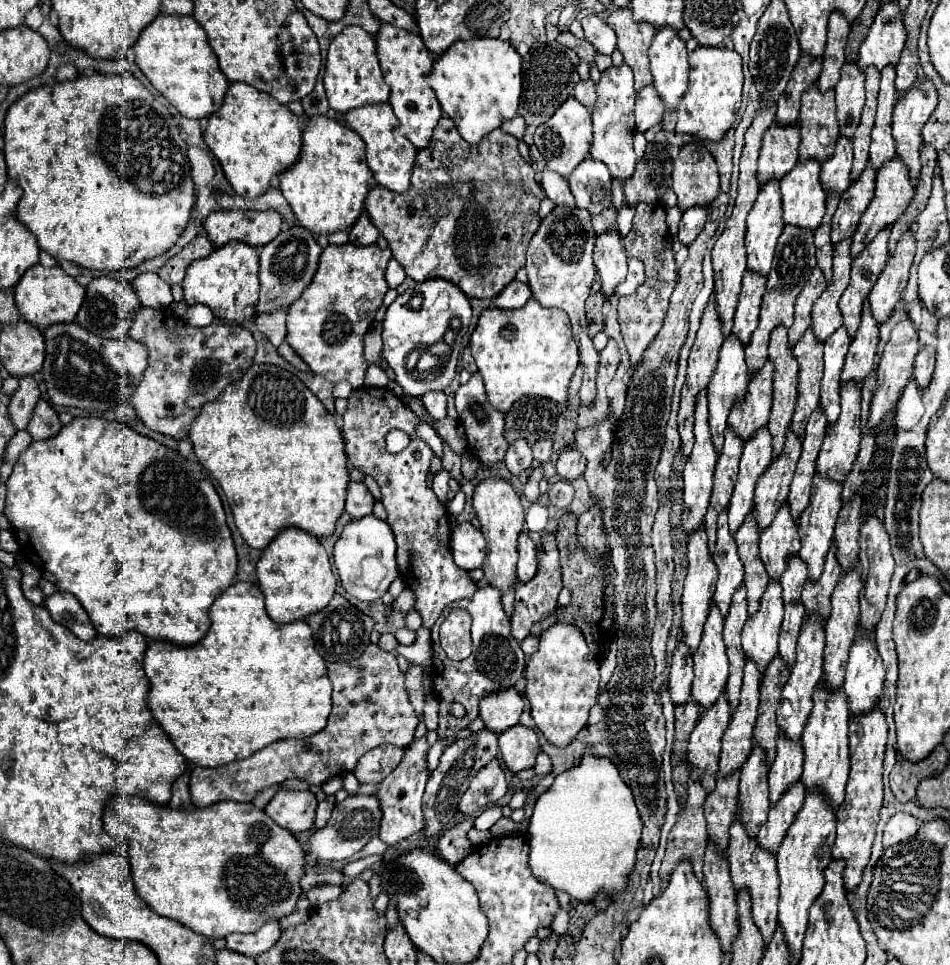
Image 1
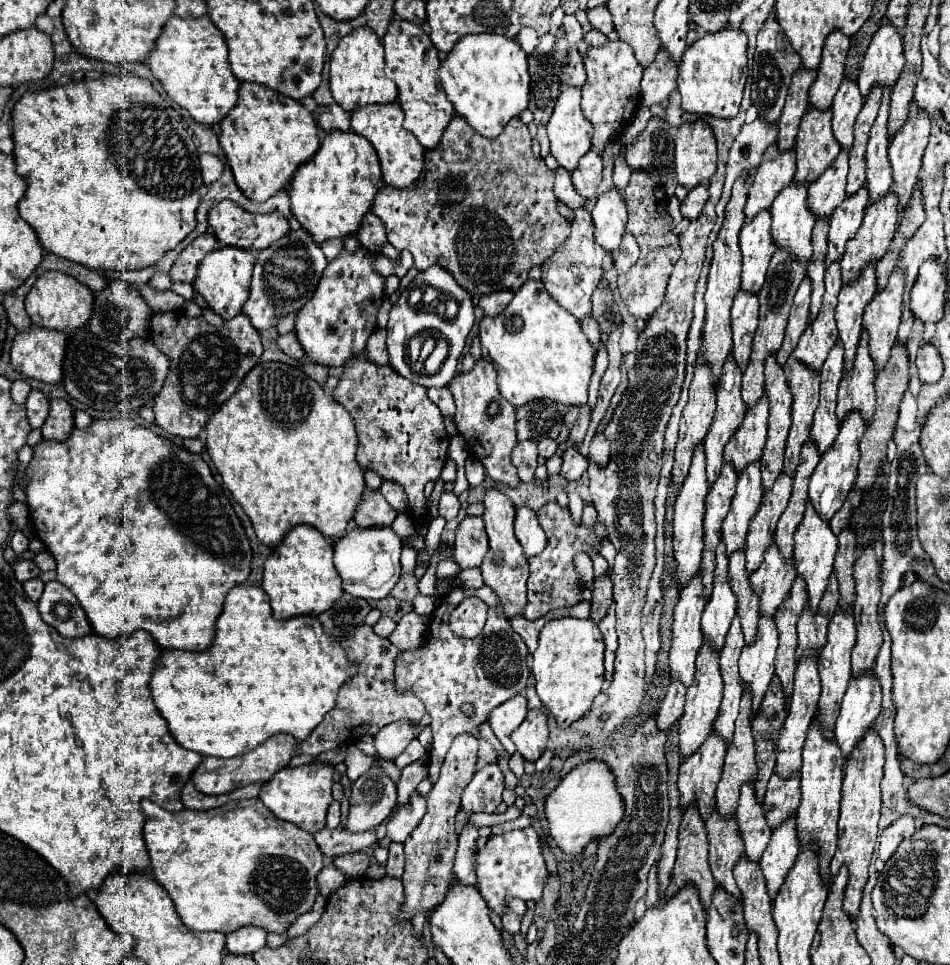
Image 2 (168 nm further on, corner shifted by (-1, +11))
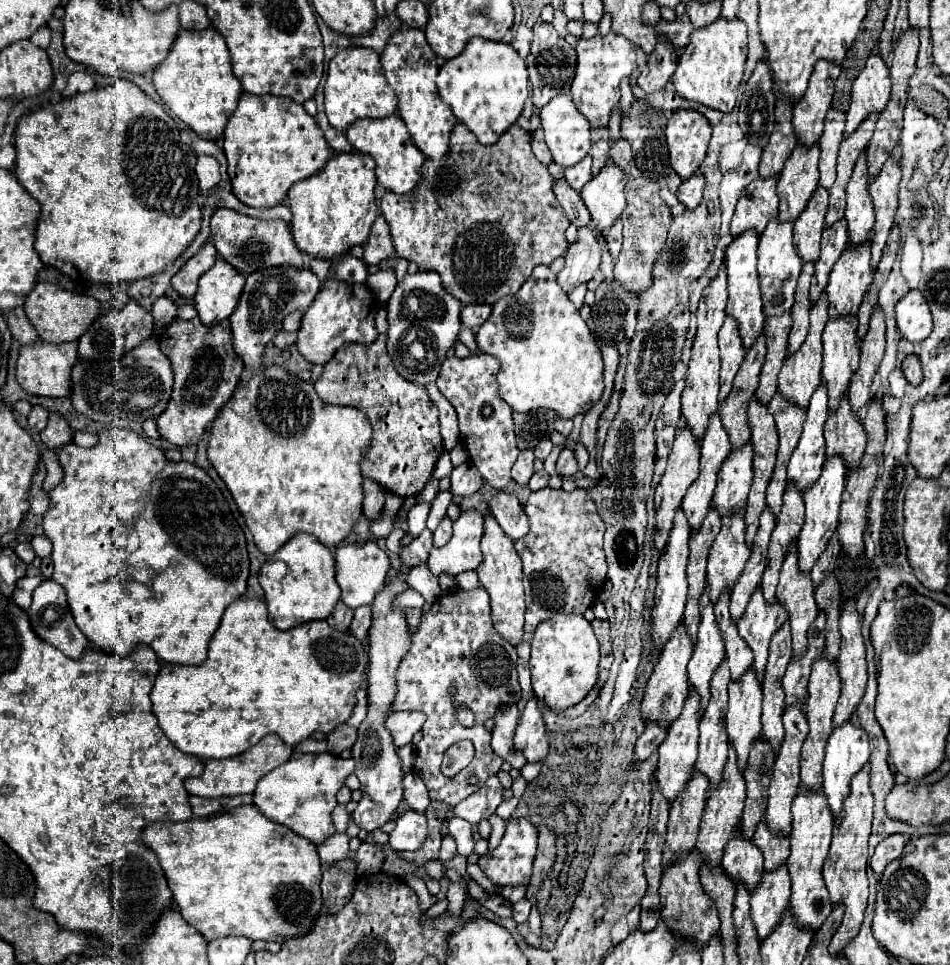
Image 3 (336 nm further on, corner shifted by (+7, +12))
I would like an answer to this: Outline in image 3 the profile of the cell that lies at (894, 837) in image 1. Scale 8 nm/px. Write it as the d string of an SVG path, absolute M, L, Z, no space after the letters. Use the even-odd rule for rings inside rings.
M894 834L894 836L888 836L886 840L882 840L876 846L876 852L874 852L872 860L870 860L870 866L872 866L874 874L880 876L890 862L900 858L906 844L908 844L908 836L902 836L902 834Z

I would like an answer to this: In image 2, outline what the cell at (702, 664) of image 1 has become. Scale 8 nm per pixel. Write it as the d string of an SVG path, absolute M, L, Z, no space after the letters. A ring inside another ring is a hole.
M704 641L702 647L700 647L700 651L698 651L698 657L696 657L696 677L692 681L692 687L688 687L684 715L682 715L680 725L678 725L678 733L680 733L680 753L682 753L682 757L692 755L704 743L704 739L710 733L712 723L714 723L714 719L718 715L720 699L722 699L720 653L718 651L712 651L712 645L708 645Z

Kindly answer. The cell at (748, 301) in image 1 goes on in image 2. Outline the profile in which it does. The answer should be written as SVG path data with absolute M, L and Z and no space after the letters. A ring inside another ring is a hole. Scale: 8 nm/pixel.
M738 291L732 305L732 333L734 333L732 355L742 371L750 359L750 347L756 325L758 325L758 293L748 295L748 291Z

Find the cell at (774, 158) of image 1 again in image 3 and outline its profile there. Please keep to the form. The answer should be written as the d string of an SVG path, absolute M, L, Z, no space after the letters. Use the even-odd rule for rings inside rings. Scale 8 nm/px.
M756 178L746 188L746 194L740 198L730 224L732 238L738 238L746 230L754 230L756 234L760 234L764 226L774 216L778 216L776 182L776 178Z

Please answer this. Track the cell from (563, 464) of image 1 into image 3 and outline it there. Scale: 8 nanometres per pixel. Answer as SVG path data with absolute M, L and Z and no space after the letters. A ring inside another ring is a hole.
M564 448L558 456L558 462L556 462L556 470L562 478L570 478L578 472L578 462L576 462L576 456L570 448Z

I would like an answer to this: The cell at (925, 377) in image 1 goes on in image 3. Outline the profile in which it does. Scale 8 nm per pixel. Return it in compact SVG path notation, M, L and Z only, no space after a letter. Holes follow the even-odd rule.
M914 354L906 356L906 360L902 362L902 372L904 372L906 380L908 380L912 386L916 386L916 384L922 382L922 366L920 366L920 360L918 360Z

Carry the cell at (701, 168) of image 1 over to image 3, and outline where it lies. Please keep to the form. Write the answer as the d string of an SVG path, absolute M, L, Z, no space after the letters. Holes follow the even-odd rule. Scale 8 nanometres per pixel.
M674 110L666 124L670 166L682 180L688 180L706 156L712 136L708 120L696 110Z

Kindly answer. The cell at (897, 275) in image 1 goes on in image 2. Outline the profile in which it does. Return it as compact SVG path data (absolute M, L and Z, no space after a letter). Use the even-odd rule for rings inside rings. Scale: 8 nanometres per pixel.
M894 269L888 285L874 295L864 313L864 329L868 329L870 333L870 355L876 363L876 369L880 369L888 361L890 349L896 341L902 317L904 283L906 273L902 269Z

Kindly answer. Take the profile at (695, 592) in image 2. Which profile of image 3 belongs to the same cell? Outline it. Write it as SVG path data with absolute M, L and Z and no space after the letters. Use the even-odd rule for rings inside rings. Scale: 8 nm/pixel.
M680 624L674 632L674 636L668 640L668 644L664 646L662 654L660 654L660 660L646 684L646 690L644 690L644 700L642 700L642 718L646 722L660 722L664 728L668 728L678 716L680 716L680 710L684 708L684 698L688 698L688 674L686 674L686 664L692 656L692 644L688 640L688 634L686 634L686 628L684 624Z

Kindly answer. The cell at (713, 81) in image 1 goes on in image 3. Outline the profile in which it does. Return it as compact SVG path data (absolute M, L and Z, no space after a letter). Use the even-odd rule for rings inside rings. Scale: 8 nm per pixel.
M718 18L716 22L712 22L712 26L692 32L690 44L684 48L682 56L678 58L672 84L676 92L686 100L706 104L720 112L732 112L736 106L738 88L742 84L746 52L748 52L746 24L738 18L734 20Z

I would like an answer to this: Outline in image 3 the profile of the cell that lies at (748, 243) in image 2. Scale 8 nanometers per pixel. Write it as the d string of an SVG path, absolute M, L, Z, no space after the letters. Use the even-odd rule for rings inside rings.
M748 230L742 236L738 236L726 250L726 274L728 274L728 292L730 292L726 314L736 318L744 350L750 350L750 346L762 334L762 326L764 326L760 280L756 274L756 248L758 248L758 236L752 230Z

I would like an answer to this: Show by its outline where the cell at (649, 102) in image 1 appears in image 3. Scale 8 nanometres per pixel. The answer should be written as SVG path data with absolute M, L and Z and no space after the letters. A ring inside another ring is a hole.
M658 40L656 50L648 56L648 62L646 62L644 70L638 76L638 86L646 94L662 90L674 74L676 58L678 56L676 56L674 46L670 46L670 42L666 42L666 40Z

